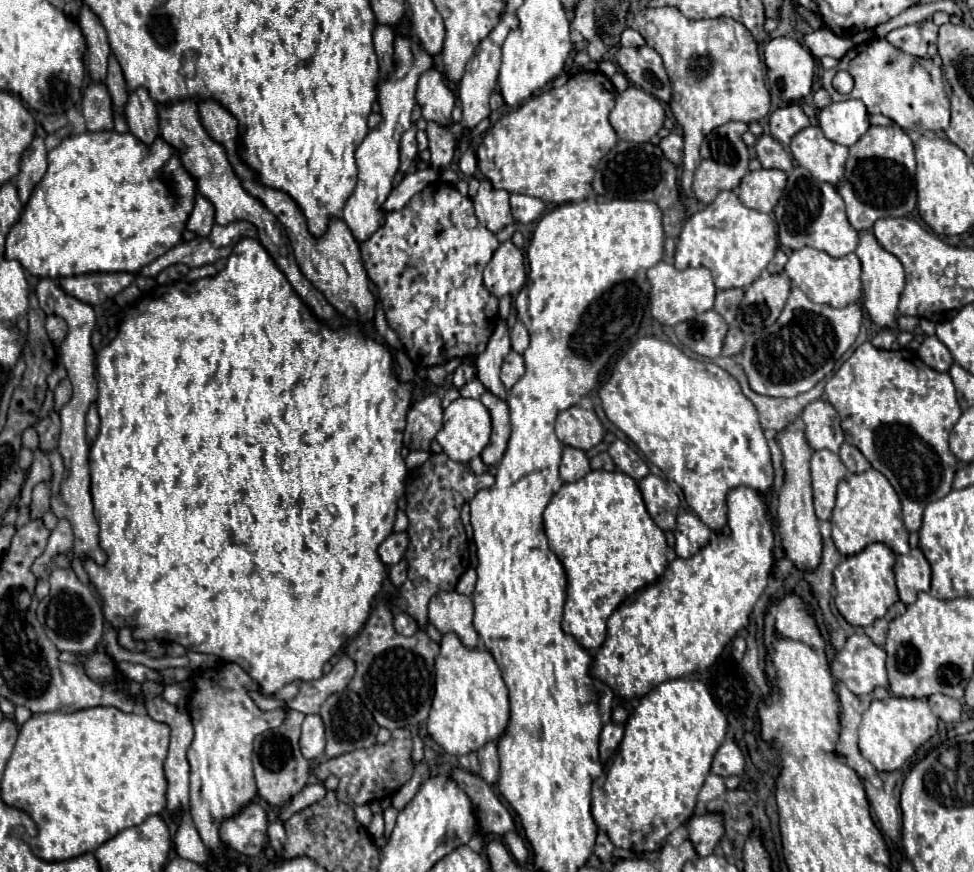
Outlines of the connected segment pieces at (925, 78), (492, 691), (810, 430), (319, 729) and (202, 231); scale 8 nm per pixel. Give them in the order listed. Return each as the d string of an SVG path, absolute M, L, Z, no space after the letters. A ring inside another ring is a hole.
M869 40L867 44L859 44L849 50L839 60L837 68L825 70L821 84L831 94L833 102L857 98L867 106L869 114L885 114L907 132L915 130L925 134L945 130L949 126L949 100L945 96L941 68L937 68L929 58L917 58L897 50L887 40ZM837 70L847 70L853 76L855 88L849 94L839 94L831 86Z
M455 632L443 634L439 646L441 650L435 658L435 696L427 730L445 752L463 756L483 748L485 742L497 740L505 732L509 722L507 686L489 650L463 646Z
M819 398L809 402L799 416L805 422L805 436L813 450L827 448L831 452L839 452L843 440L841 418L829 400Z
M307 714L303 720L301 752L307 760L319 760L325 754L325 728L319 714Z
M199 194L195 200L195 208L189 214L187 228L197 236L209 236L213 224L215 224L215 208L211 206L211 202L207 202L207 198Z

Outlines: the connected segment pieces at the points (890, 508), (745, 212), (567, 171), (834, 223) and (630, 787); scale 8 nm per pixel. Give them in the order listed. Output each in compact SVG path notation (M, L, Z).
M869 468L863 474L847 474L839 482L837 504L831 514L831 538L843 556L853 556L873 542L887 544L895 554L909 552L909 532L903 526L899 496L881 472Z
M719 192L717 198L705 206L701 212L693 214L681 230L675 252L675 268L685 270L691 266L705 266L715 278L715 286L727 288L747 288L767 264L773 260L779 248L775 220L759 210L745 208L735 192Z
M579 72L569 78L561 88L551 88L541 92L511 114L497 120L491 130L483 136L477 148L477 166L491 180L495 188L503 188L507 192L527 194L541 198L543 202L563 204L563 202L579 202L587 198L591 192L591 180L595 176L595 168L599 160L615 146L617 134L609 124L609 112L615 106L615 86L601 72Z
M801 166L793 168L793 172L789 174L783 198L775 206L775 218L779 224L779 242L789 250L811 246L827 252L833 258L843 258L855 252L859 244L859 234L857 230L851 230L851 224L847 222L843 198L837 188L827 182L815 180L809 170Z
M679 678L659 684L639 700L639 706L625 722L625 736L607 768L603 792L593 792L591 814L595 824L607 832L611 842L619 848L635 852L657 850L675 828L693 816L697 794L711 770L715 750L721 746L725 732L727 718L703 682Z

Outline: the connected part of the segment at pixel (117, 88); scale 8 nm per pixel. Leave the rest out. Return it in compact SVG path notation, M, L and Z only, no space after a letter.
M109 54L109 70L107 70L107 78L105 78L107 90L113 98L113 106L117 108L119 114L123 114L123 102L127 102L127 86L125 86L125 78L121 72L121 66L117 62L117 58L113 54Z

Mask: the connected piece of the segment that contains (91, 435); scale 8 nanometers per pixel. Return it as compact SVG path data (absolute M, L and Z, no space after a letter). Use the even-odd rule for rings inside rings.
M93 404L87 412L87 442L91 444L97 438L99 432L99 414L97 414L97 406Z

